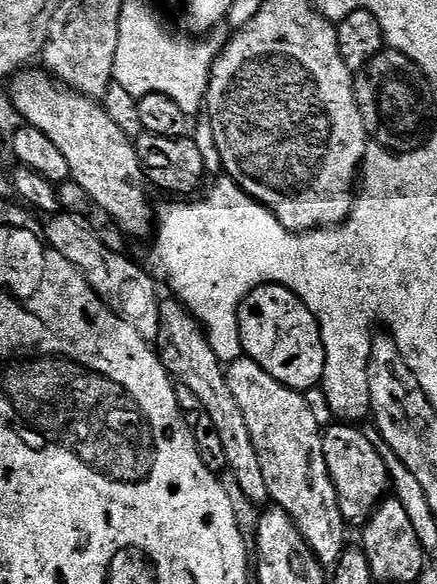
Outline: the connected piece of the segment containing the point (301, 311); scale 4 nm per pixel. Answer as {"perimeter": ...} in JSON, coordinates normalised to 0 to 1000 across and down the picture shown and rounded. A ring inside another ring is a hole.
{"perimeter":[[[595,488],[558,510],[542,536],[556,599],[570,615],[661,664],[703,668],[735,659],[744,603],[732,558],[684,507],[650,488]]]}

